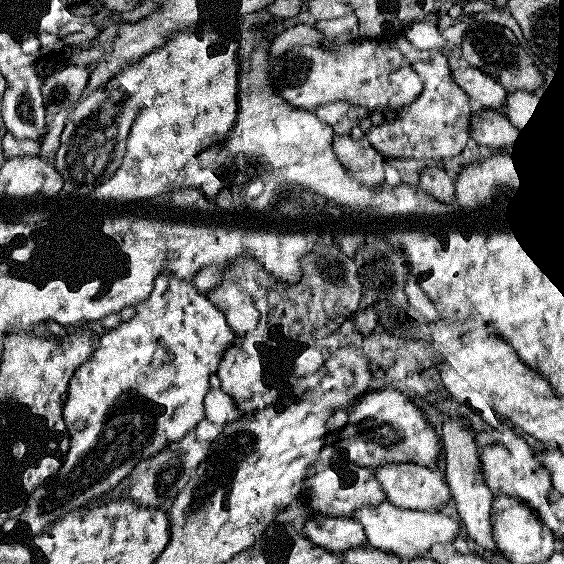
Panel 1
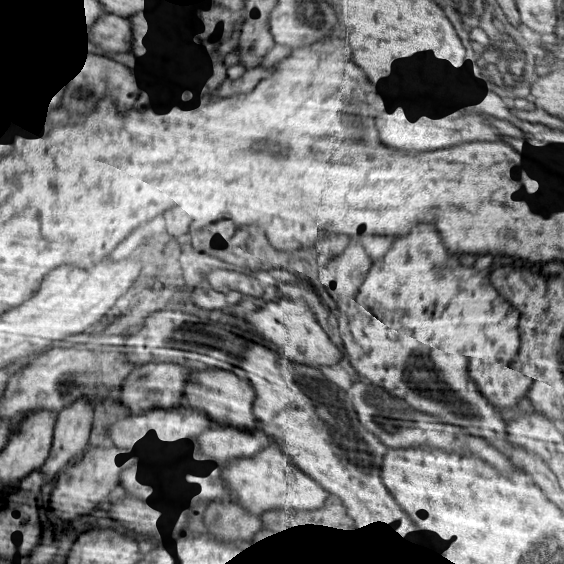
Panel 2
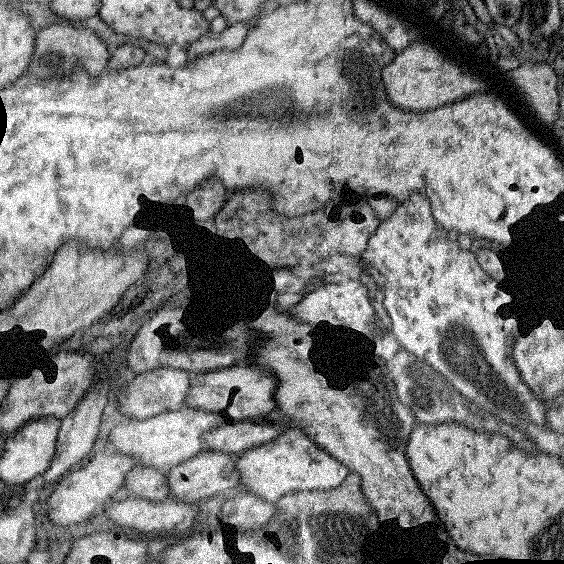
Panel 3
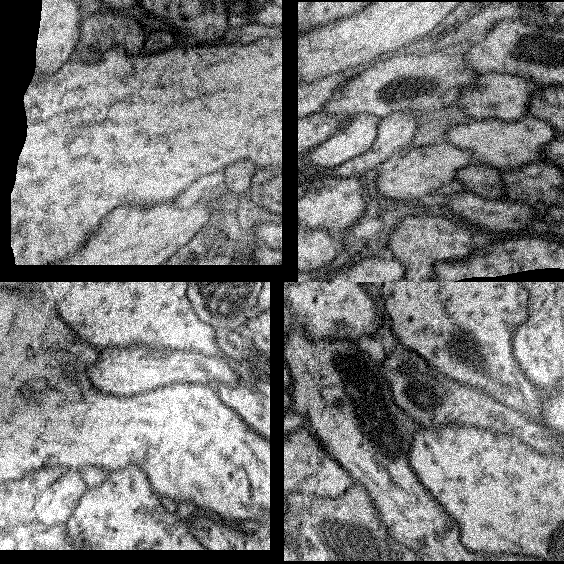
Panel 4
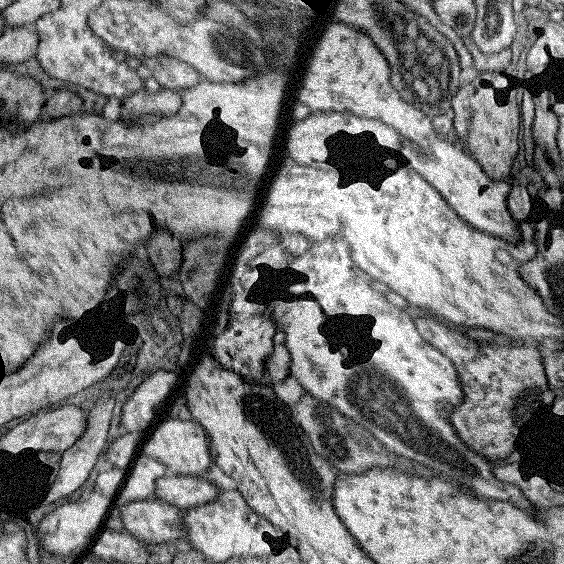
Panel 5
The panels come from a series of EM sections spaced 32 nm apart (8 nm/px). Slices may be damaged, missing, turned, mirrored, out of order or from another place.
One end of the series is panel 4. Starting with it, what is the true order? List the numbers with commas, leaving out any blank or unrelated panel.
4, 2, 3, 5, 1

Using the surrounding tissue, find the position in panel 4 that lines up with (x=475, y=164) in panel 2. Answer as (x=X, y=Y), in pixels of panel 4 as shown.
(x=179, y=409)

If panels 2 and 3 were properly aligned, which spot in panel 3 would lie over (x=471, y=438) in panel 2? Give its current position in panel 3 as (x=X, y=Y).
(x=503, y=423)

